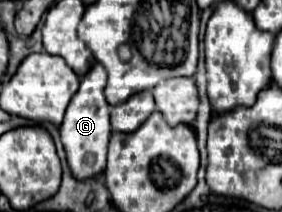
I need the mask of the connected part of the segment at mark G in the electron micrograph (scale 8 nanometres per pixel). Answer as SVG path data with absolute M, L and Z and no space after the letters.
M96 63L92 71L88 71L88 75L82 77L80 89L72 97L64 121L60 125L68 165L76 179L90 179L106 169L106 151L110 139L110 105L104 99L104 87L106 87L106 69L100 63Z

